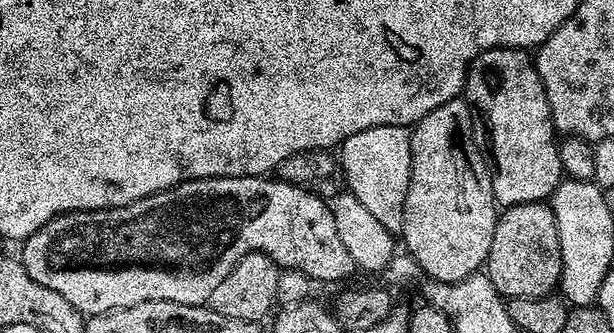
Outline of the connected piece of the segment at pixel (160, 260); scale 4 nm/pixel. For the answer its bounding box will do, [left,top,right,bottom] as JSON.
[19,176,355,316]

